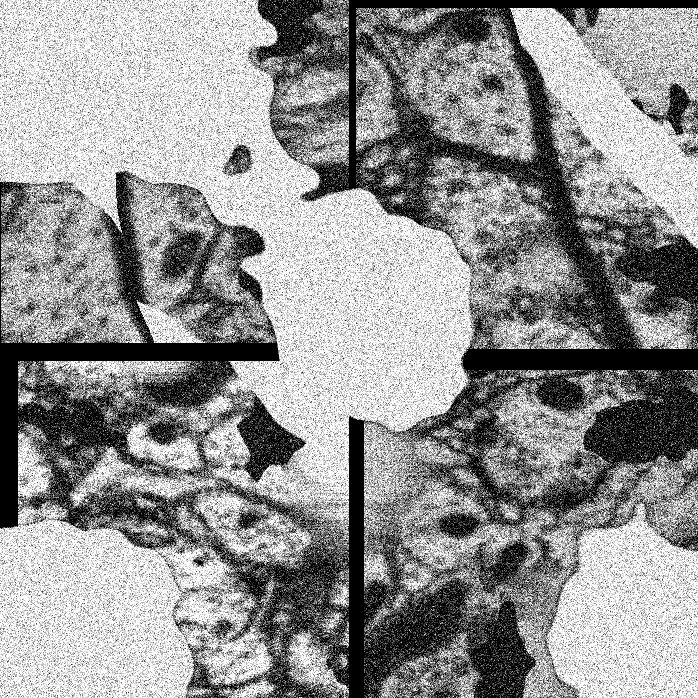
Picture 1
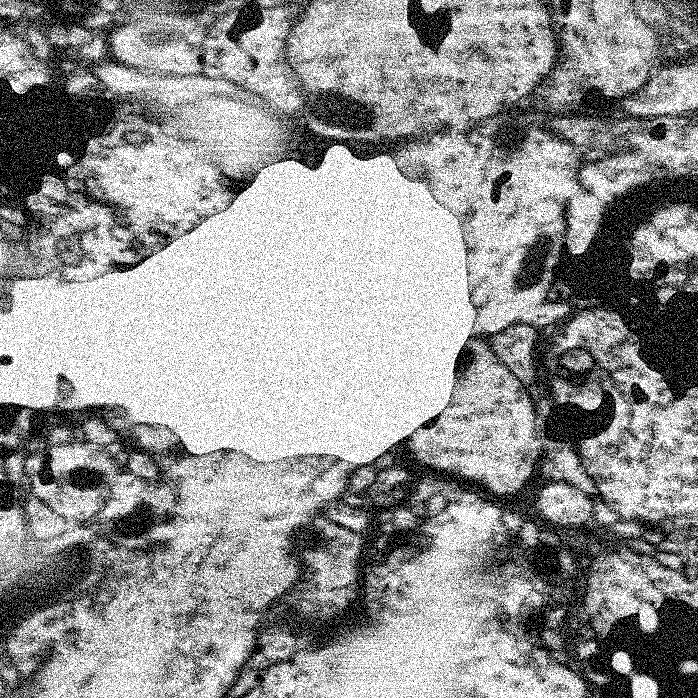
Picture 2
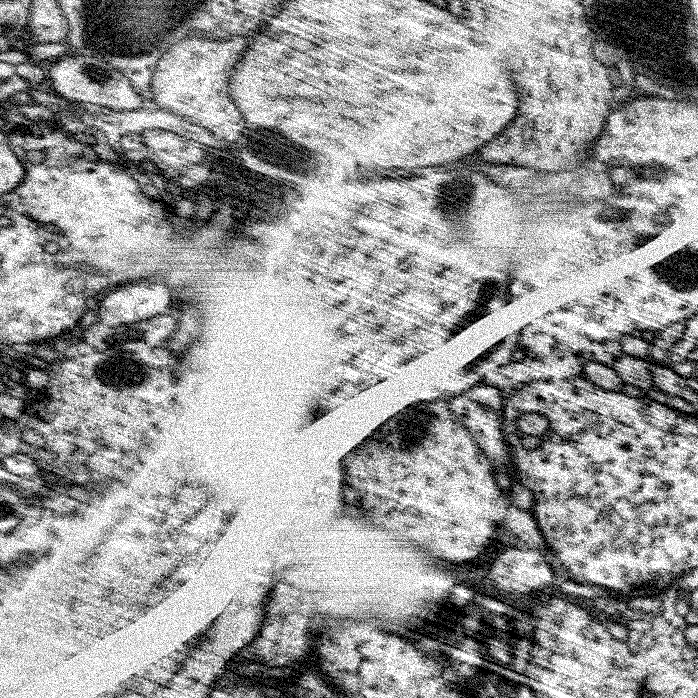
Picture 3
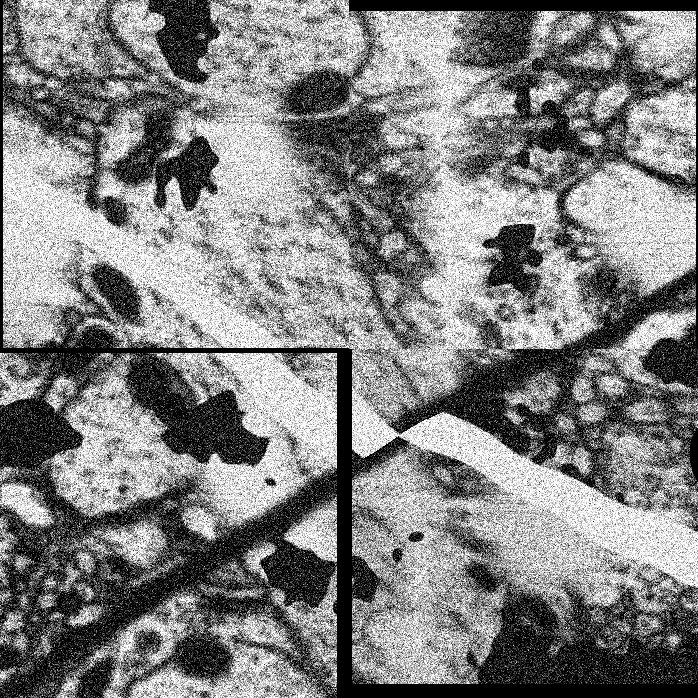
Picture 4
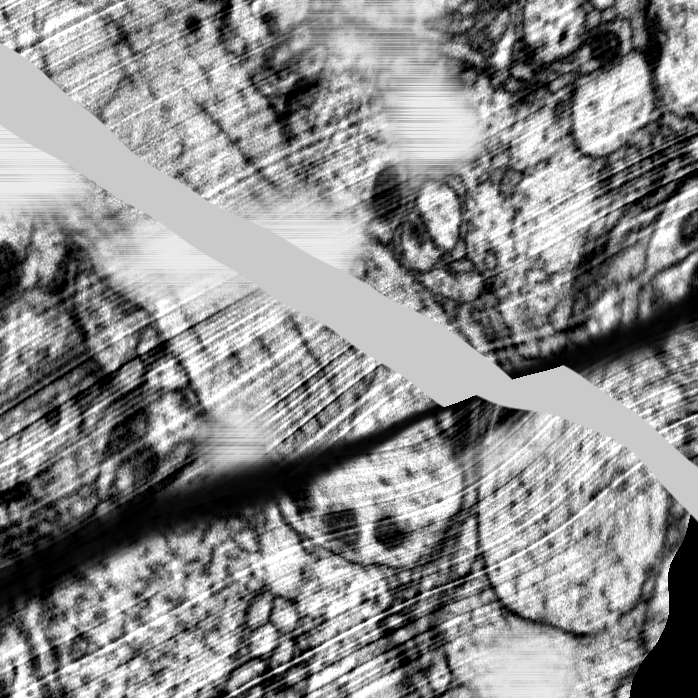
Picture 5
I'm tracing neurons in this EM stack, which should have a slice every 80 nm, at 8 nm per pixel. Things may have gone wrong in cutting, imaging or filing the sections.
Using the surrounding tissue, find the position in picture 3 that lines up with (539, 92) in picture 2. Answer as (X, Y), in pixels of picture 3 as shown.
(497, 137)

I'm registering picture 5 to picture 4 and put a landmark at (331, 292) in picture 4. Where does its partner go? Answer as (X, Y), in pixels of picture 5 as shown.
(365, 378)

